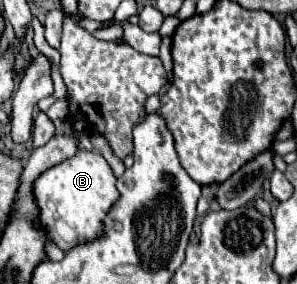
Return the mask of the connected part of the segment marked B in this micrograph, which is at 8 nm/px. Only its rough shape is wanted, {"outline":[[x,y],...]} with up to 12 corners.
{"outline":[[98,152],[44,170],[38,224],[66,250],[94,240],[118,200]]}

